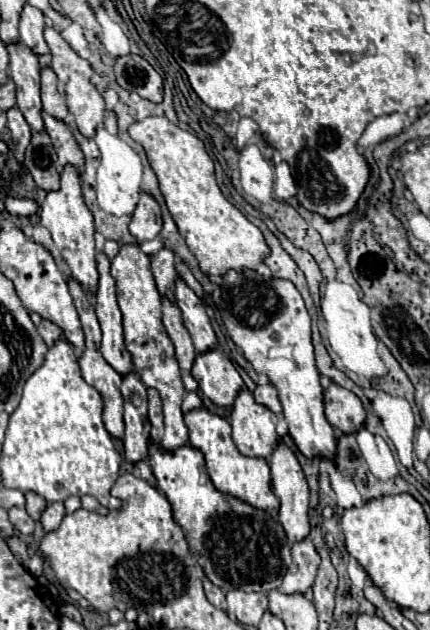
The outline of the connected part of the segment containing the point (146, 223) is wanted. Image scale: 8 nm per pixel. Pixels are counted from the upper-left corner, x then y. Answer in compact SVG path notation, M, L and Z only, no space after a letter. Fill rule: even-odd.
M141 191L139 203L131 215L131 223L129 223L129 231L137 241L149 241L155 235L159 235L163 225L161 219L161 207L155 201L155 197L147 191Z

